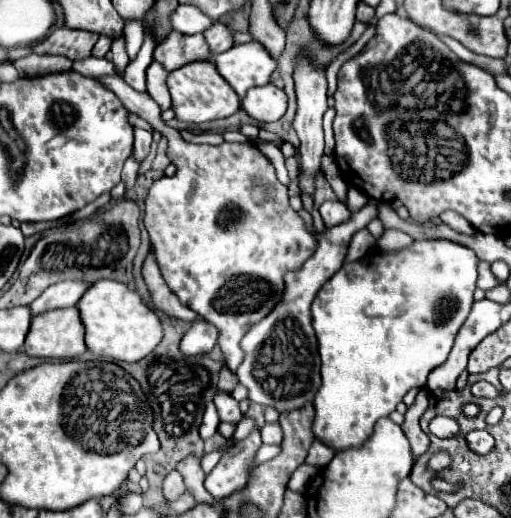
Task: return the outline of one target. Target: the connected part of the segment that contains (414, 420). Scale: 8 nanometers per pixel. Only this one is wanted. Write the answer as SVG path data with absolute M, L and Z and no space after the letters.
M422 388L422 390L418 392L414 404L412 404L412 406L408 408L408 412L404 414L404 422L402 422L402 430L404 430L404 434L406 434L406 438L408 438L410 446L412 446L414 462L416 462L416 458L420 458L420 456L428 450L428 446L430 446L428 436L422 432L422 428L420 428L420 424L418 424L418 420L420 420L420 416L424 414L426 408L428 408L428 390Z

